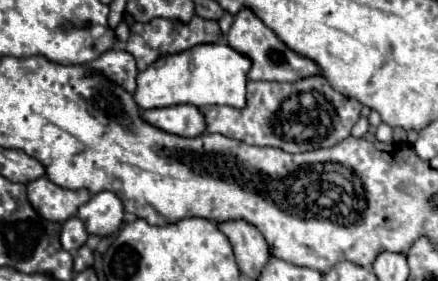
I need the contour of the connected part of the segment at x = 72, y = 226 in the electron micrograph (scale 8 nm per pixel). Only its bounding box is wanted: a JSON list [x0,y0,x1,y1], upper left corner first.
[61,216,89,252]

